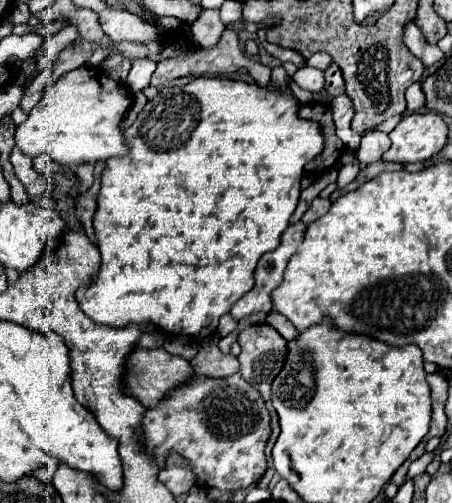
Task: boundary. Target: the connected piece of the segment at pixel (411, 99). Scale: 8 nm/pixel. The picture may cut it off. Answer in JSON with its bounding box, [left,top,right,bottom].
[406,84,424,112]

